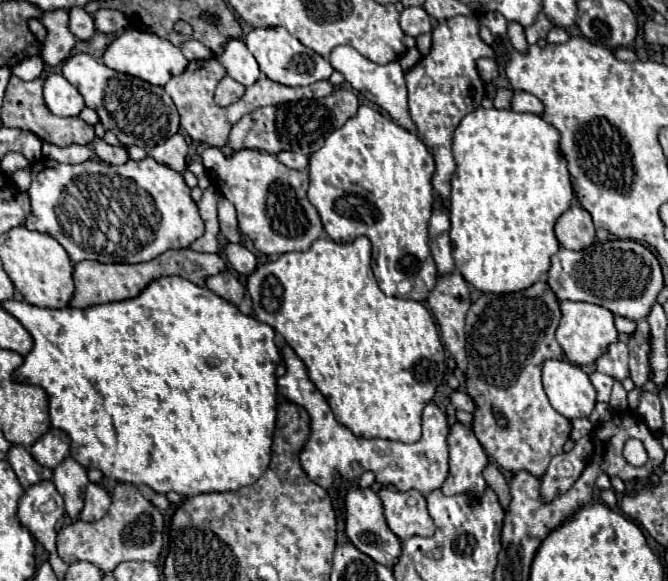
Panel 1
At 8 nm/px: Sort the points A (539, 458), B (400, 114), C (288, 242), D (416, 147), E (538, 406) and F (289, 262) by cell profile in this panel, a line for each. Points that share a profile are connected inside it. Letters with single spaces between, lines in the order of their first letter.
A E
B
C
D
F

